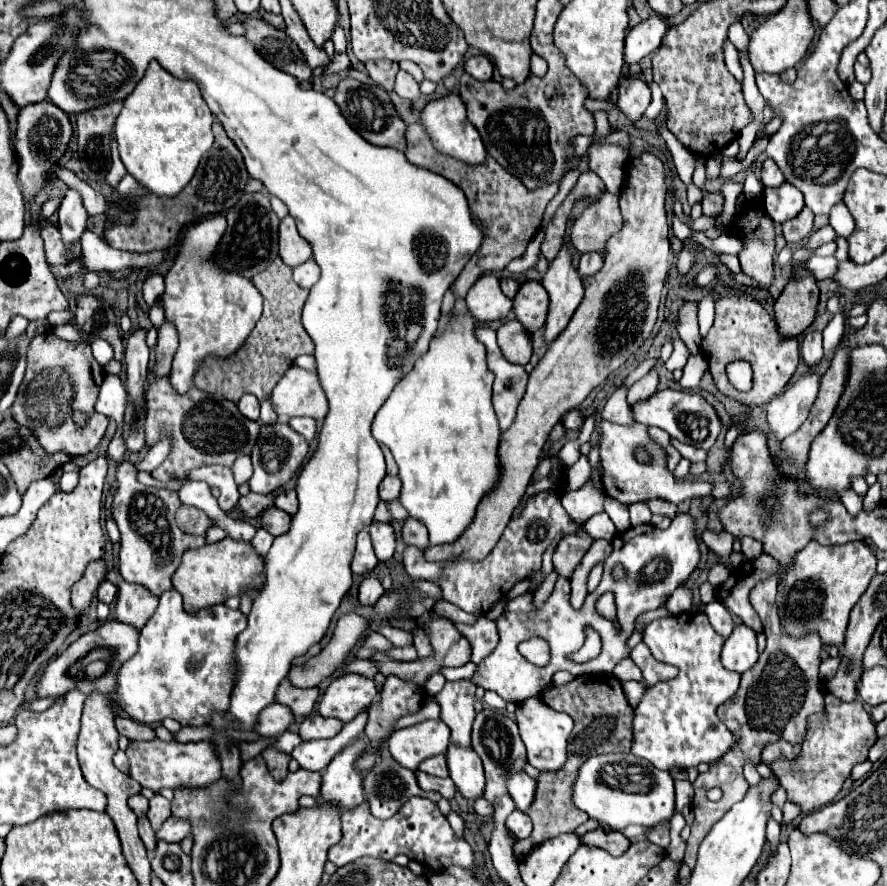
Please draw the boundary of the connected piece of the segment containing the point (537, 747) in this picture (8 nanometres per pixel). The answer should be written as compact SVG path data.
M532 696L516 706L516 722L520 726L520 736L522 736L526 750L528 750L528 764L532 764L534 768L544 770L544 772L560 770L566 760L568 736L574 728L572 718L568 714L562 714L562 712L548 708L542 698Z

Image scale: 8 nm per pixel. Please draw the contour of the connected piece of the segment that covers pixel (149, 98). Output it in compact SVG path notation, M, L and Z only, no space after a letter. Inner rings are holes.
M156 60L124 100L114 136L126 170L156 196L176 196L192 180L202 156L212 148L214 116L192 80L178 80Z

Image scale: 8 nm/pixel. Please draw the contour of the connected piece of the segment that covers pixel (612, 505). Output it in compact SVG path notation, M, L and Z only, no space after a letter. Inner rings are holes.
M606 496L604 500L604 510L608 512L608 516L612 518L612 522L616 524L616 528L622 532L622 530L628 530L630 526L630 518L628 518L628 504L622 504L610 496Z

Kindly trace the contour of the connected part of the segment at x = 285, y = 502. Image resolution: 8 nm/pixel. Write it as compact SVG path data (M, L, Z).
M282 490L276 498L276 508L288 512L290 516L298 510L298 500L296 500L296 492L294 490Z

